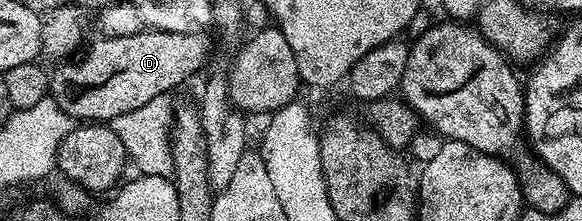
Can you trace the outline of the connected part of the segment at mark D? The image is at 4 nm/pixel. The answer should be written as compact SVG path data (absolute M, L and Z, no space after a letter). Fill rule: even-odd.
M148 27L143 33L104 37L89 47L81 61L73 60L72 66L61 64L64 66L51 74L50 95L77 122L111 123L118 115L150 103L150 99L171 94L171 89L194 76L212 53L212 41L206 34L167 33Z

